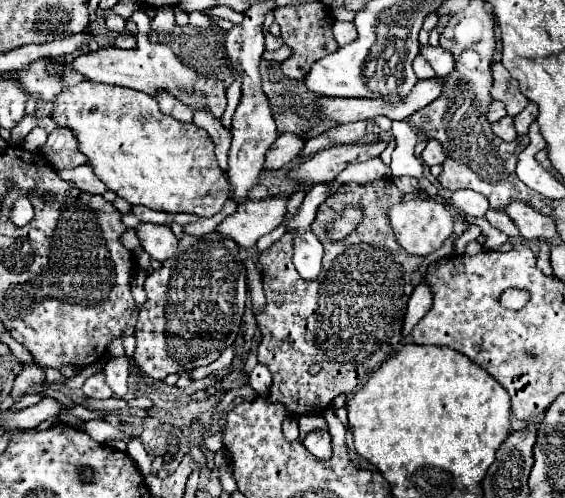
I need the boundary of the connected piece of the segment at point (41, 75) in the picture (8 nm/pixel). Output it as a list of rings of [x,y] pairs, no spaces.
[[[39,59],[27,69],[17,71],[17,79],[29,95],[39,97],[39,101],[49,101],[61,93],[61,79],[53,77],[45,69],[45,61]]]

